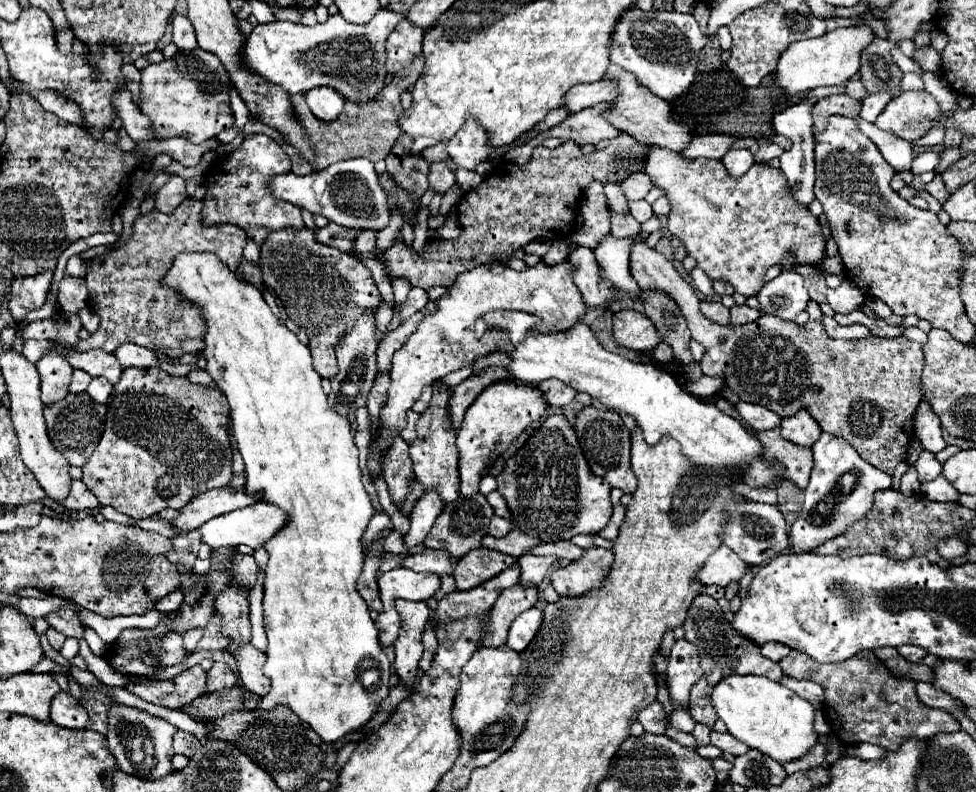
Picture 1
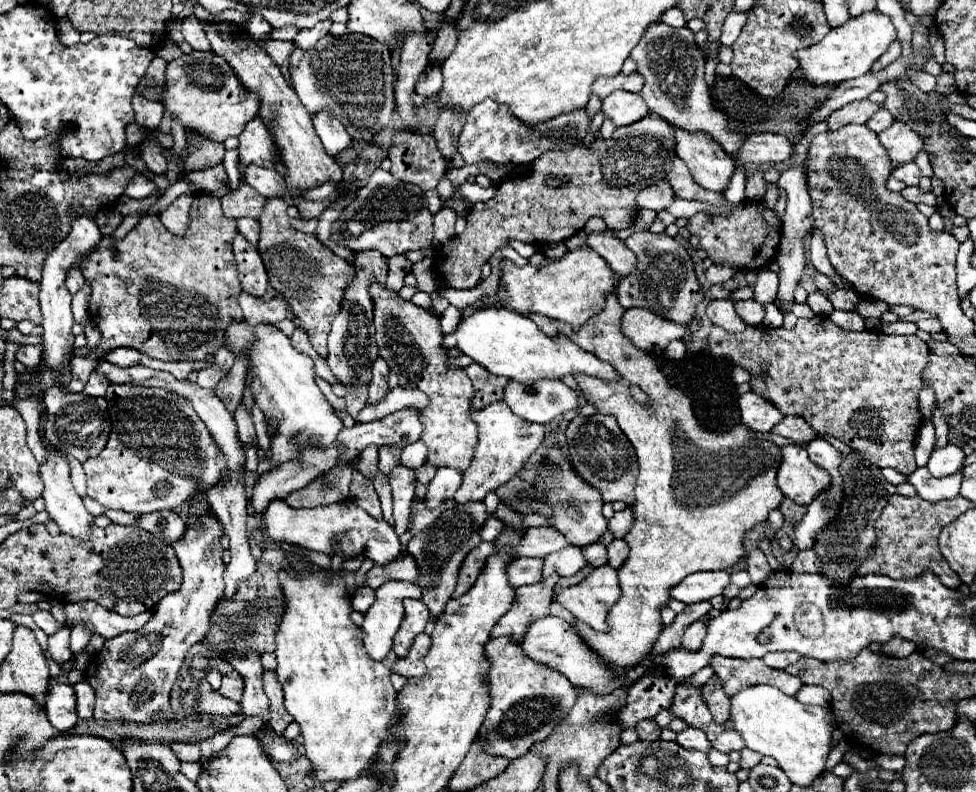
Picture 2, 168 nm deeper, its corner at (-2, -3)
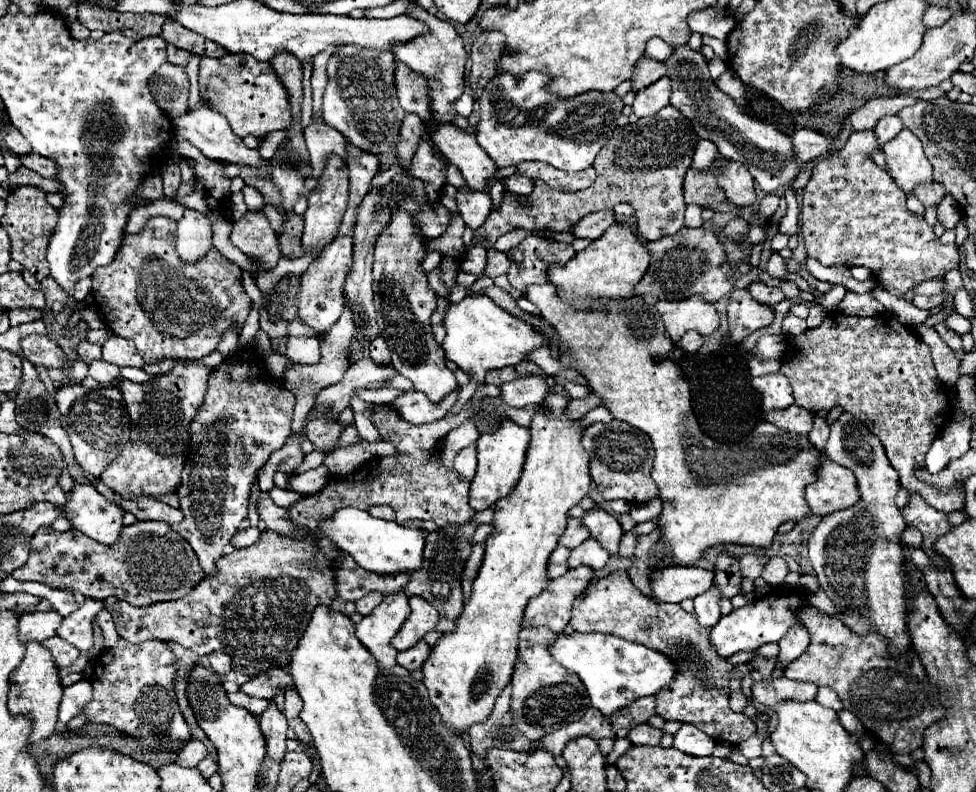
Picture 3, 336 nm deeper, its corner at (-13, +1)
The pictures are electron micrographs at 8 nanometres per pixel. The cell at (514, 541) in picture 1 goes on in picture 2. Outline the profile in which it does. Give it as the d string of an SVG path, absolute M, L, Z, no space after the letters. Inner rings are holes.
M531 527L525 537L521 539L521 545L517 547L517 557L547 557L553 551L559 551L567 547L569 543L565 537L553 529L553 527Z

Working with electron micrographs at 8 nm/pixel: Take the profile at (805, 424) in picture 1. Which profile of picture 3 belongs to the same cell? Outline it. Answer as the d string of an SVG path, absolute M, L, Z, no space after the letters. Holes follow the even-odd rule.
M790 405L784 411L772 411L764 419L768 423L774 423L780 429L796 433L796 435L808 435L814 427L814 413L808 409L802 409L798 405Z

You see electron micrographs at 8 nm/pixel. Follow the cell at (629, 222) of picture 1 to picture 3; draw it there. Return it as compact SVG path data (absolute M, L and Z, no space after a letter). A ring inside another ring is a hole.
M684 227L674 235L648 241L646 249L650 253L650 265L634 289L634 295L646 301L646 305L654 305L656 301L684 301L694 295L704 297L706 303L716 303L732 291L734 271L726 261L722 243L716 233L704 227Z

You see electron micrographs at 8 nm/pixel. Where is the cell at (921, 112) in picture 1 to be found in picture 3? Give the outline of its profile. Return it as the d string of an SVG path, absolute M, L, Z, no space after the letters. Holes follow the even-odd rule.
M902 129L882 151L886 155L888 173L906 193L912 193L918 183L932 179L932 165L924 155L920 139L910 129Z

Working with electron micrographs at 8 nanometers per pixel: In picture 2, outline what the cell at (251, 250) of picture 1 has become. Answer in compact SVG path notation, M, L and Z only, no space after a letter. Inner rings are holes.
M239 217L237 219L237 225L239 225L239 231L249 239L253 241L253 245L257 245L257 239L259 239L259 223L257 219L249 219L249 217Z

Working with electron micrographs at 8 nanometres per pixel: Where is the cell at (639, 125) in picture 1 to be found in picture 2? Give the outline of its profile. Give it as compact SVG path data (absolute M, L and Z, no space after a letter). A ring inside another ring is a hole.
M675 129L675 137L677 155L687 163L693 179L705 189L723 193L733 177L735 161L705 133Z

